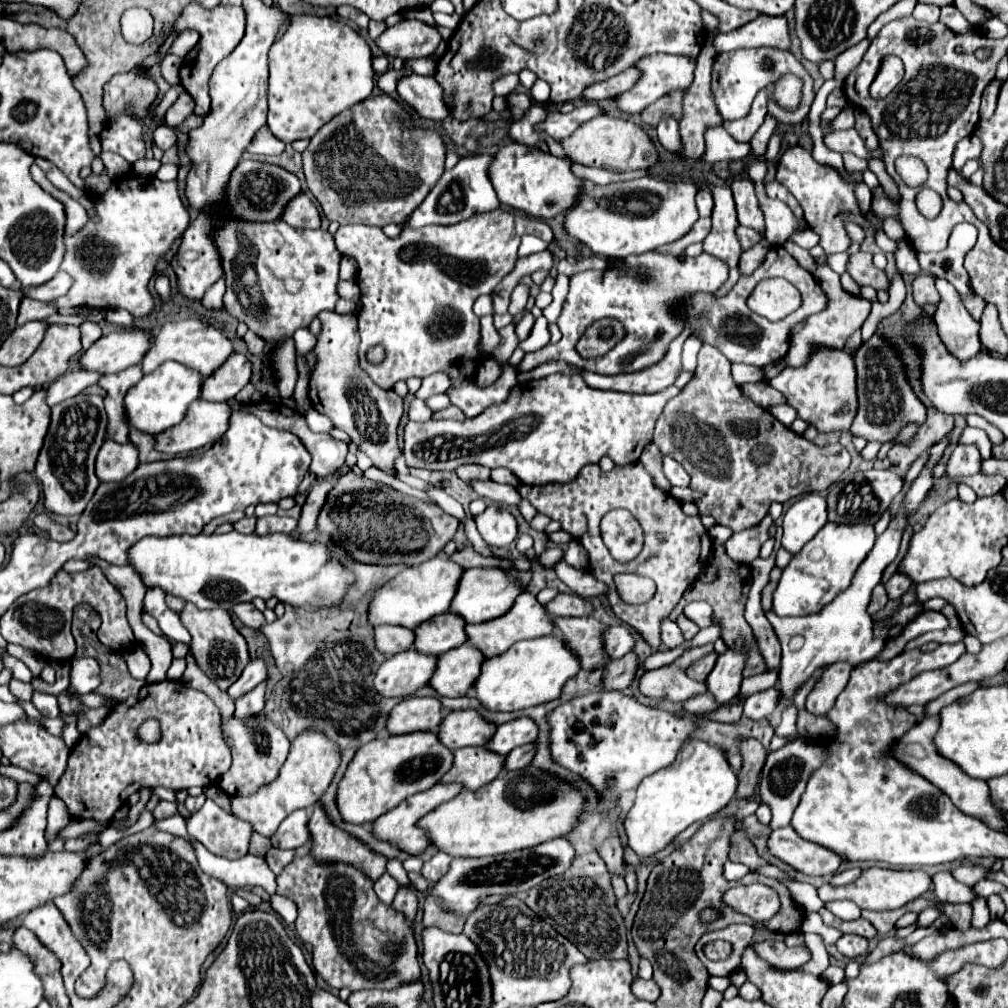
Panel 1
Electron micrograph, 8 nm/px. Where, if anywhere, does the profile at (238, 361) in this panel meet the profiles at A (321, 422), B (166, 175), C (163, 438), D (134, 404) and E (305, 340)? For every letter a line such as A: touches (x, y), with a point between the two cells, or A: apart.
A: apart
B: apart
C: touches (211, 401)
D: touches (201, 388)
E: apart

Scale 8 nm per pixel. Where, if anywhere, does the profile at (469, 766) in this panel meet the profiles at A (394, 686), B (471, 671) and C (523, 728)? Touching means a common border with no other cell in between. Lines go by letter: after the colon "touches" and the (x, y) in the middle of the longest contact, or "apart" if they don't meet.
A: apart
B: apart
C: touches (492, 751)

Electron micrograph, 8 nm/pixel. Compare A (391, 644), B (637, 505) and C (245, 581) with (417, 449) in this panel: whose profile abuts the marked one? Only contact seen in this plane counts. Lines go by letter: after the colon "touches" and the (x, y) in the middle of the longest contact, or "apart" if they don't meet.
A: apart
B: touches (578, 472)
C: apart

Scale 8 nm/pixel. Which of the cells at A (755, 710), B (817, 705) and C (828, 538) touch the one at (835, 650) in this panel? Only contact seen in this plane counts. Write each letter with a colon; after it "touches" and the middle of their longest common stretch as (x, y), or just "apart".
A: touches (779, 694)
B: touches (842, 660)
C: touches (831, 600)

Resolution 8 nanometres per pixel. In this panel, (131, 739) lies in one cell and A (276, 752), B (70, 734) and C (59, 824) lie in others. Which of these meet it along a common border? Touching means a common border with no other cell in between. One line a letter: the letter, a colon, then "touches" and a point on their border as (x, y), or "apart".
A: touches (227, 768)
B: touches (77, 742)
C: touches (65, 805)

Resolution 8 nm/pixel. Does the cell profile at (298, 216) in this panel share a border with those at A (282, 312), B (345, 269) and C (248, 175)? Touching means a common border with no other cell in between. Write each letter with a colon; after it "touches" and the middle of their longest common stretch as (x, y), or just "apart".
A: touches (297, 227)
B: apart
C: touches (287, 202)

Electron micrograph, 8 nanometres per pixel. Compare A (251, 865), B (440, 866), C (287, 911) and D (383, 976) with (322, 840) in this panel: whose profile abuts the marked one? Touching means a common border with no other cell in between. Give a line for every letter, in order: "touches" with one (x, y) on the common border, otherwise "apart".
A: apart
B: apart
C: apart
D: touches (344, 864)

